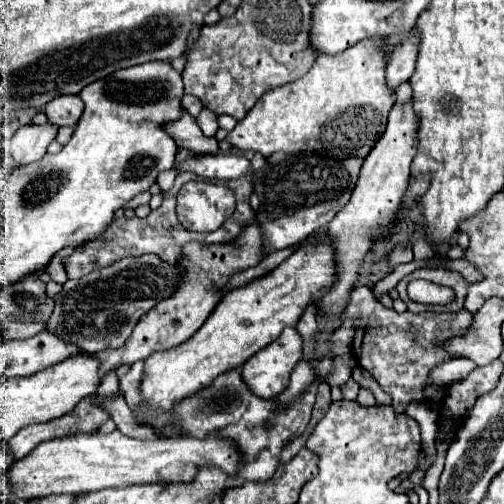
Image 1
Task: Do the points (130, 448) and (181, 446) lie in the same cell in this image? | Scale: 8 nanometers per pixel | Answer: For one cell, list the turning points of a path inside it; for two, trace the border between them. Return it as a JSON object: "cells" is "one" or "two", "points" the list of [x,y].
{"cells":"one","points":[[155,447]]}

